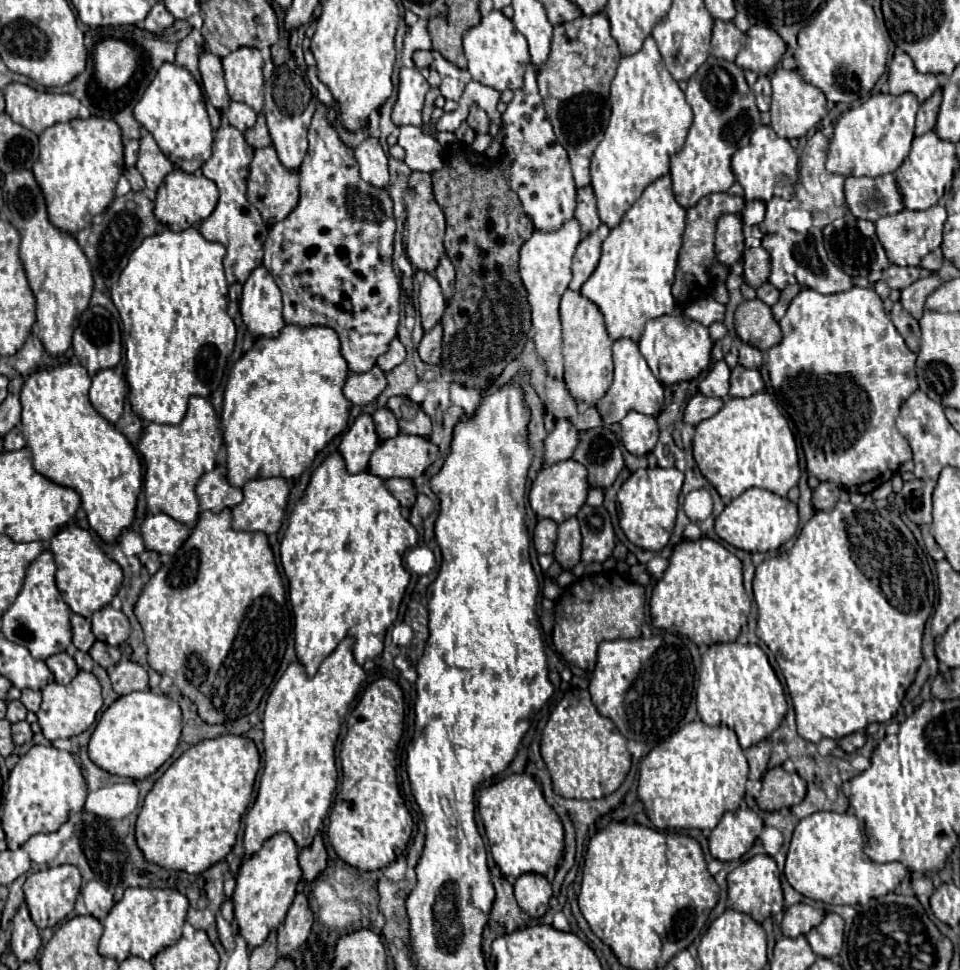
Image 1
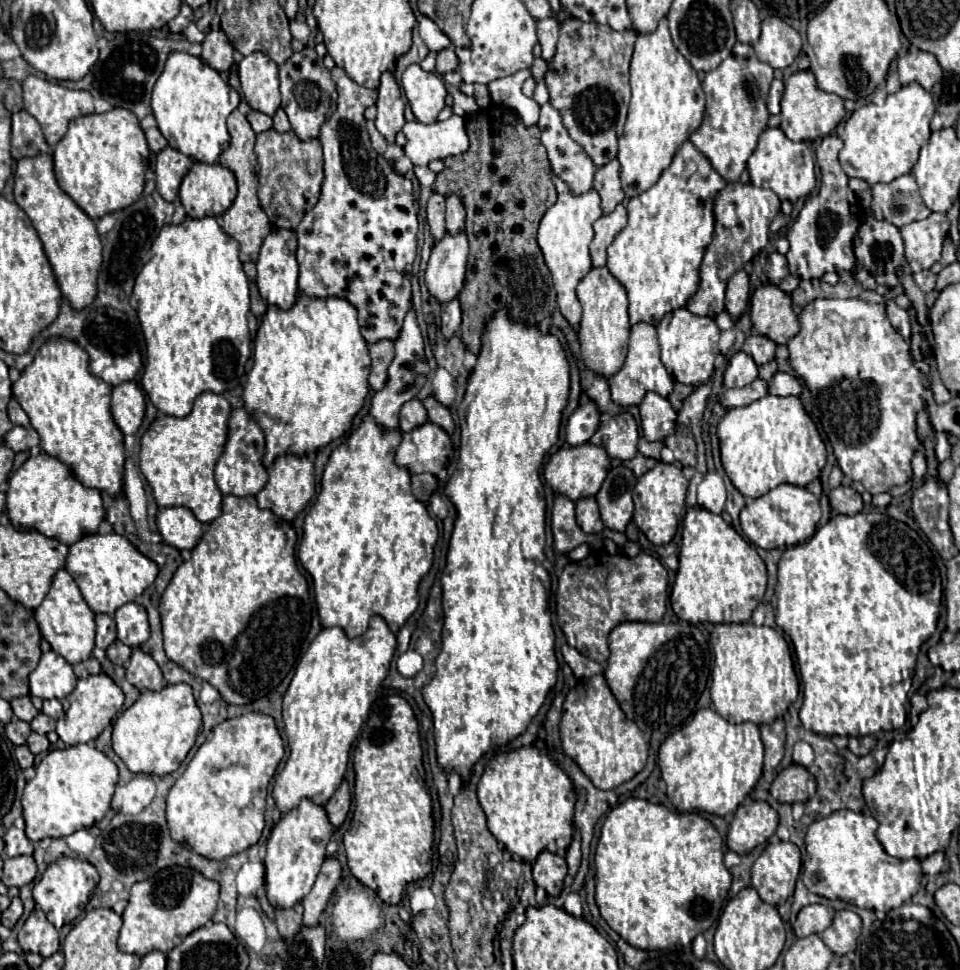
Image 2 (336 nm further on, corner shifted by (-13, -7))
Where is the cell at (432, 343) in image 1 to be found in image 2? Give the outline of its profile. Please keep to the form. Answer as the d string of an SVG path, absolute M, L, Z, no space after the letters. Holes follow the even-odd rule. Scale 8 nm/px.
M451 300L443 306L443 322L441 322L441 332L445 336L445 340L453 338L459 332L459 324L461 324L461 310L459 310L459 302Z

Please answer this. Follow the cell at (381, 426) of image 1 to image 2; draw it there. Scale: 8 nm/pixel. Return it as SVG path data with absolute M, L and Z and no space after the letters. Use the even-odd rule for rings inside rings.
M413 398L403 404L401 414L399 414L399 428L401 432L411 432L417 426L423 426L427 422L427 412L421 404L421 400Z

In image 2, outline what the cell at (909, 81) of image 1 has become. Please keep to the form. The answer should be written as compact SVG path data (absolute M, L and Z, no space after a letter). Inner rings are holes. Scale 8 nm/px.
M909 48L909 52L899 58L899 80L903 86L917 82L925 90L931 90L939 82L939 76L943 76L943 68L929 52Z

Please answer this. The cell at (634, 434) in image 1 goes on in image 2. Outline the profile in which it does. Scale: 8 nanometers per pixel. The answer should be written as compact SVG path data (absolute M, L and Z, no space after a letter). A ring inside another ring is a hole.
M649 392L639 404L639 414L641 414L643 438L647 442L661 442L675 432L677 414L667 398Z

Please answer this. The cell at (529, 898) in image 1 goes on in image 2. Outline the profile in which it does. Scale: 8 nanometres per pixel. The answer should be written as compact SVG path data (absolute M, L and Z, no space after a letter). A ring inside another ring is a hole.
M541 852L533 864L533 880L539 888L545 888L549 896L559 896L567 876L567 864L561 856Z

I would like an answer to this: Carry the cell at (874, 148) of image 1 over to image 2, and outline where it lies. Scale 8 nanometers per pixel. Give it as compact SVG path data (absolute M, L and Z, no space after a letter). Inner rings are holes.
M907 84L899 92L889 94L885 104L867 104L851 114L845 122L843 150L839 162L847 176L863 178L869 184L891 182L903 174L909 174L917 162L919 148L929 140L929 122L935 114L933 98L919 84Z

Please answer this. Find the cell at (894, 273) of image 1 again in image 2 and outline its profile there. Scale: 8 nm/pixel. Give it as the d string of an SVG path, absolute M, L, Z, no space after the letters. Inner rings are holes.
M923 270L923 272L915 272L913 274L917 286L923 290L923 292L931 292L935 288L935 274L931 270Z

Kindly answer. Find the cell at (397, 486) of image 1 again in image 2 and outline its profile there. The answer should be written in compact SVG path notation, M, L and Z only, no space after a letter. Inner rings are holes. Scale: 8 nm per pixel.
M417 474L417 476L411 476L411 488L413 488L413 496L427 504L431 494L435 492L437 488L437 478L433 474Z

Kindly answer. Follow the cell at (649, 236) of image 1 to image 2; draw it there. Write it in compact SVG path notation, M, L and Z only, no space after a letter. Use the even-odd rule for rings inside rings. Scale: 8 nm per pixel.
M685 142L681 150L675 154L669 168L663 170L657 184L653 184L643 194L627 200L629 222L617 234L613 244L607 248L607 268L627 290L629 298L629 322L631 326L639 322L647 322L657 326L659 320L671 310L683 308L687 300L695 294L699 286L699 264L703 260L705 248L711 242L713 234L713 198L727 182L711 168L707 158L695 150L691 142Z

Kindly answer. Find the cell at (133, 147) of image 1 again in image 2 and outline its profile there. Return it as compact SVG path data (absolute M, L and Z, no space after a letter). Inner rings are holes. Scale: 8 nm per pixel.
M151 126L151 128L145 128L145 136L147 136L147 144L149 144L149 150L153 154L161 152L165 146L167 146L167 140L163 138L163 134L159 132L157 126Z

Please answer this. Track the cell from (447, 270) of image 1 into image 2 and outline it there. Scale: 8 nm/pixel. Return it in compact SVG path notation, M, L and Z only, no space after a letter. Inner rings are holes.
M447 196L447 232L455 236L455 232L465 230L465 208L457 196Z

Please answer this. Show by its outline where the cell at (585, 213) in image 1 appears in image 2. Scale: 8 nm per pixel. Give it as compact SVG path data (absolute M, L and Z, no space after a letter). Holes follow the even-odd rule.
M611 160L609 164L605 164L597 170L593 188L601 196L603 214L611 214L615 210L615 206L625 200L625 194L621 190L621 182L619 182L619 162L617 160Z

